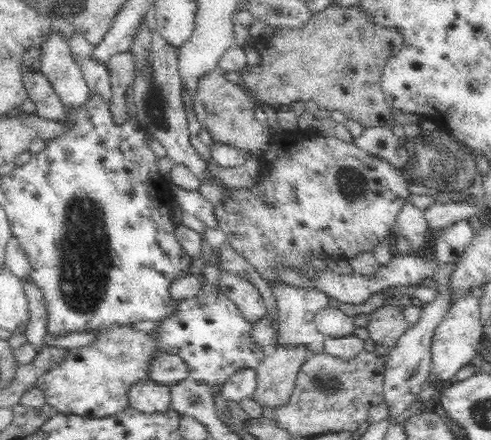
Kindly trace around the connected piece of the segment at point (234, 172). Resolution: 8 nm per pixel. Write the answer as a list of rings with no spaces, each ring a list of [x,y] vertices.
[[[251,155],[242,166],[236,166],[236,168],[231,169],[218,166],[210,157],[205,158],[204,161],[212,175],[217,177],[226,186],[234,189],[244,188],[250,191],[250,188],[257,182],[259,172],[261,171],[259,158],[252,157]]]

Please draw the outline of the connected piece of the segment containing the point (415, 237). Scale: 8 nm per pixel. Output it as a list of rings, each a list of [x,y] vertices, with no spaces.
[[[409,200],[398,213],[396,223],[401,236],[404,236],[410,242],[410,256],[415,256],[415,258],[425,256],[425,258],[429,258],[437,264],[437,269],[442,264],[457,264],[463,258],[465,250],[475,235],[467,220],[455,222],[446,228],[442,228],[442,230],[431,230],[428,221],[424,218],[423,211]]]

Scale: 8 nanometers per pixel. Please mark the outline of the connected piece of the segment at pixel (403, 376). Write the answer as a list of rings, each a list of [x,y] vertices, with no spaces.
[[[448,285],[440,286],[437,291],[436,298],[431,303],[422,306],[418,322],[406,330],[395,348],[388,350],[383,380],[383,399],[393,422],[396,422],[396,418],[408,409],[412,402],[418,400],[417,397],[423,384],[429,382],[428,378],[433,367],[431,359],[432,340],[435,329],[449,310],[449,297],[451,296]]]

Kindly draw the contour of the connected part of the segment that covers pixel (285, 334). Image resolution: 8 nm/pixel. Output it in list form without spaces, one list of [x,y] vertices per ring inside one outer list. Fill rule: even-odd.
[[[281,281],[272,285],[272,289],[278,304],[278,311],[280,311],[280,328],[278,328],[278,341],[280,341],[280,345],[304,344],[311,352],[324,352],[325,345],[323,341],[325,338],[318,332],[313,321],[318,310],[329,307],[328,298],[318,290],[295,288]]]

